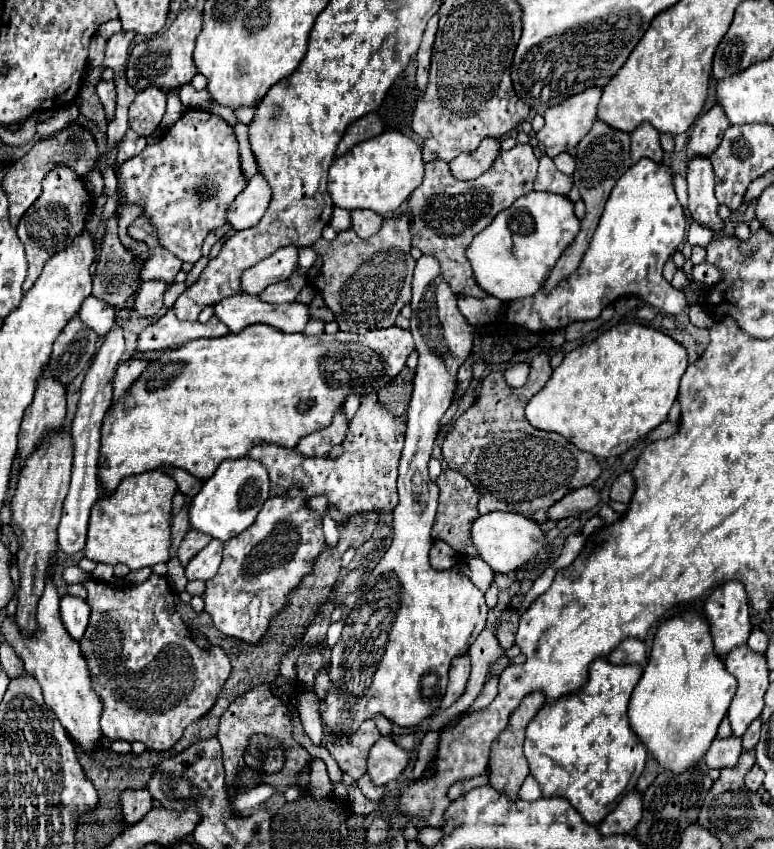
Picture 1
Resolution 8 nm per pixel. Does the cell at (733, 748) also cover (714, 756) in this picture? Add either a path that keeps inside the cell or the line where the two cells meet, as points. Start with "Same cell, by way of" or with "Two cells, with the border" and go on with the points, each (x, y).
Same cell, by way of (720, 744)

